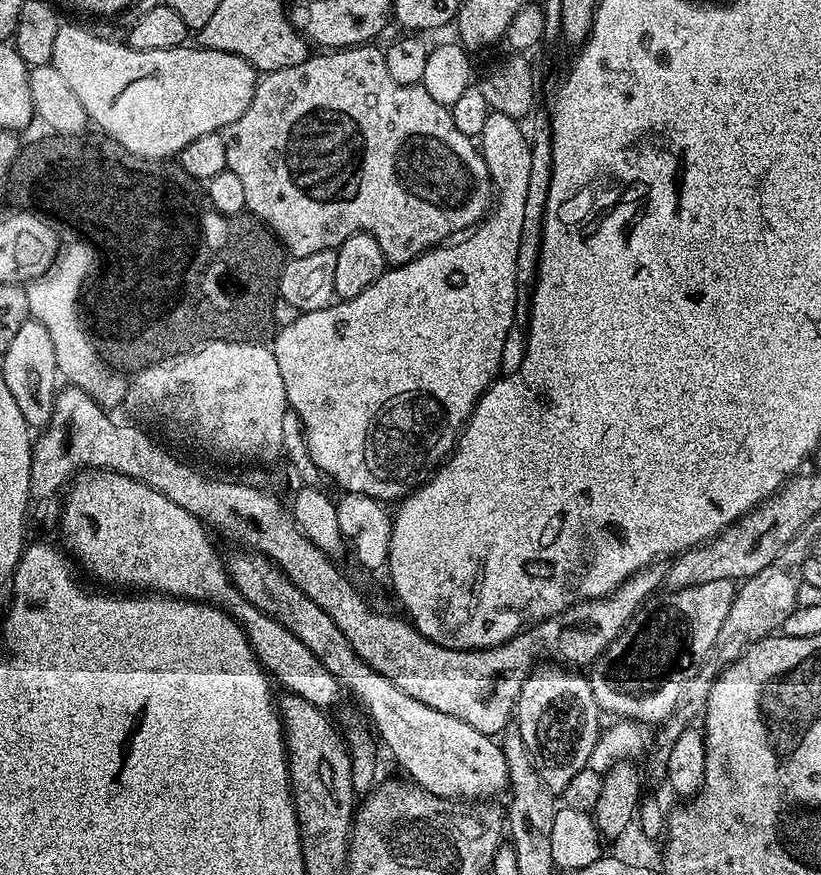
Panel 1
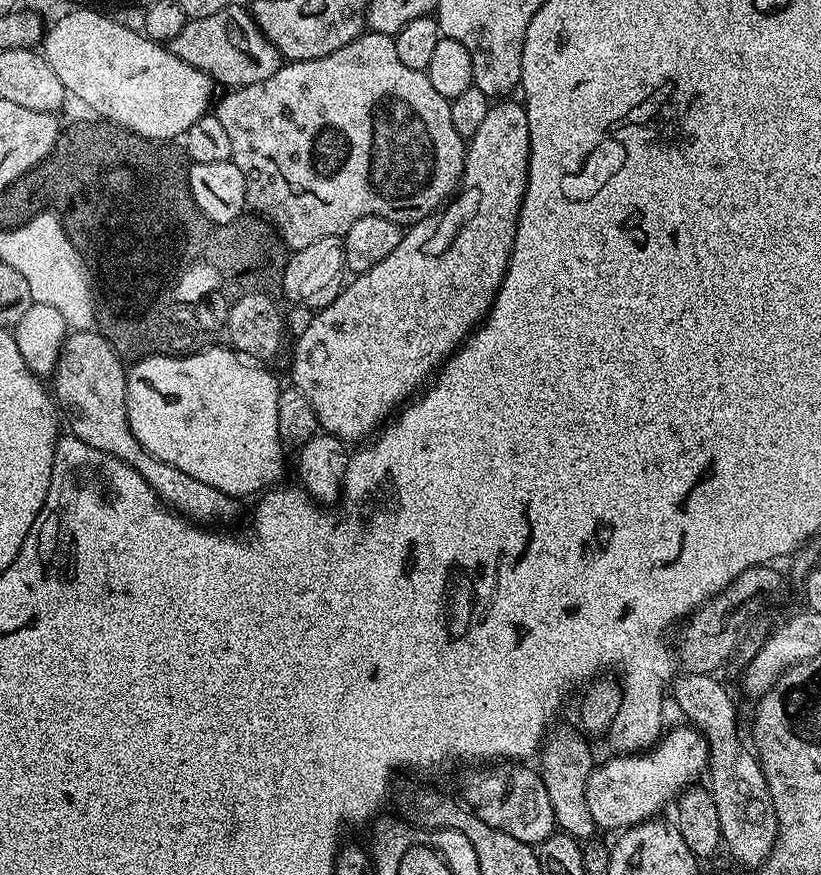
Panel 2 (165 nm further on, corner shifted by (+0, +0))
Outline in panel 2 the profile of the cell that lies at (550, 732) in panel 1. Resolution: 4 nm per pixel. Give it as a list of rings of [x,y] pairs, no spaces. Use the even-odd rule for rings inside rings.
[[[557,723],[545,735],[544,743],[540,746],[538,773],[556,813],[556,828],[584,842],[595,837],[592,835],[597,835],[598,832],[594,818],[590,814],[590,806],[586,806],[588,775],[592,773],[594,767],[592,748],[587,744],[585,733],[579,727],[571,728],[568,724],[559,724]]]

